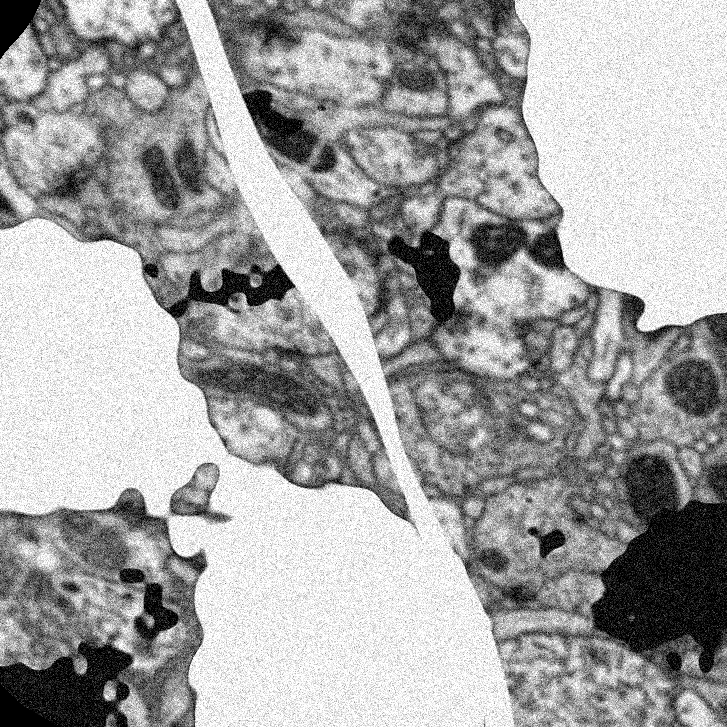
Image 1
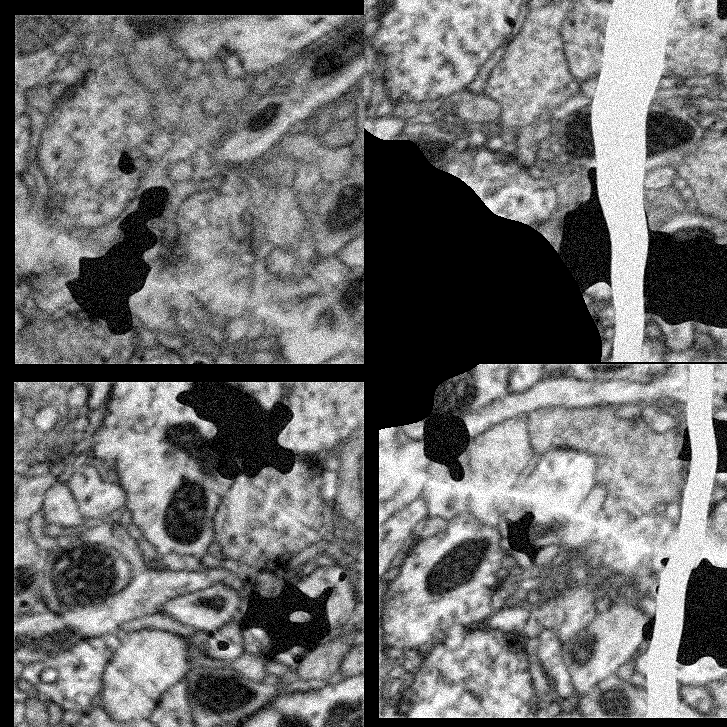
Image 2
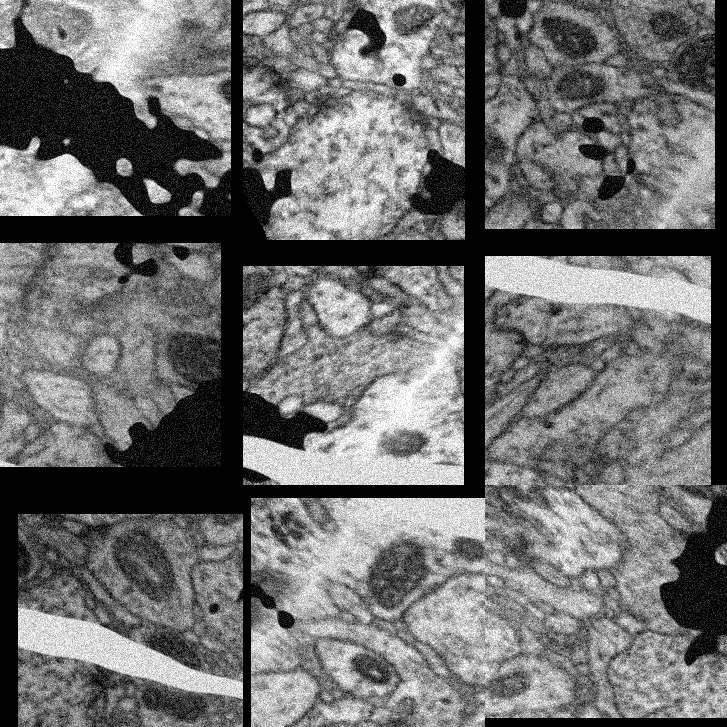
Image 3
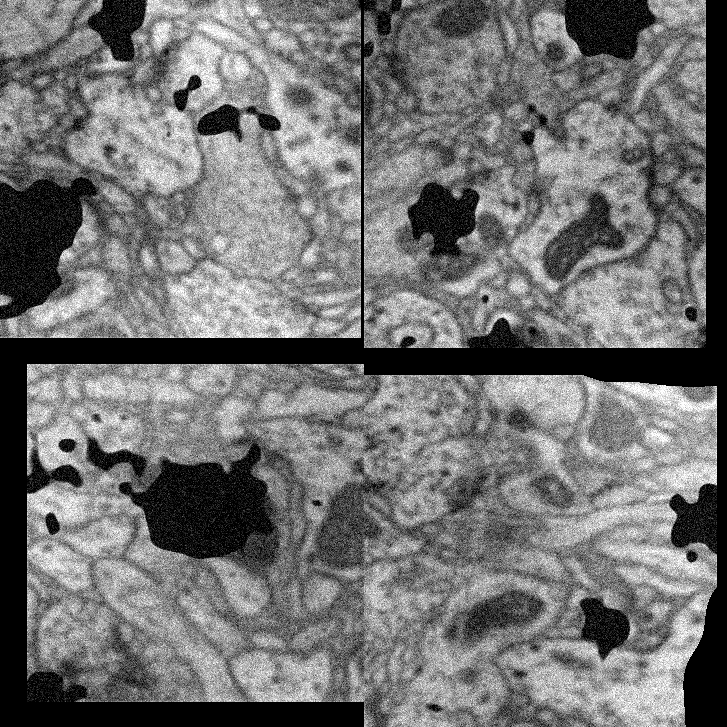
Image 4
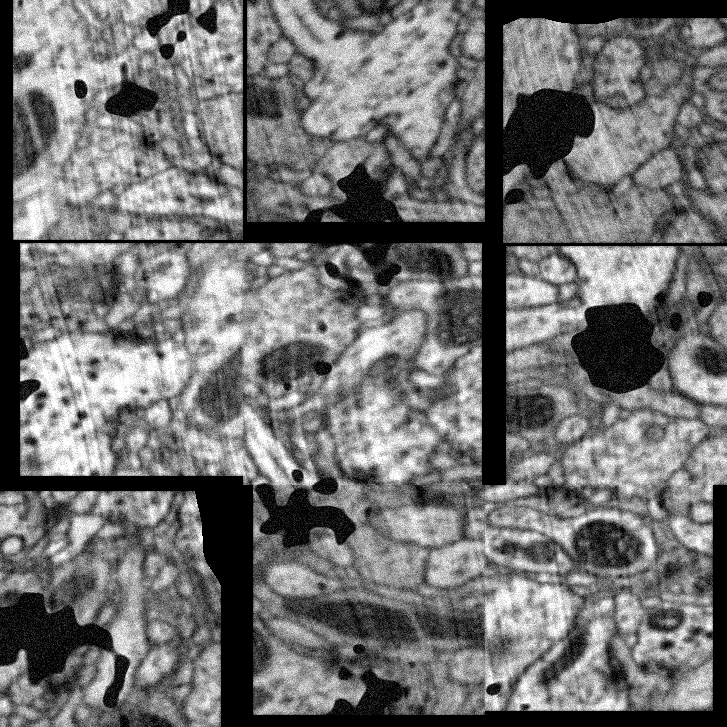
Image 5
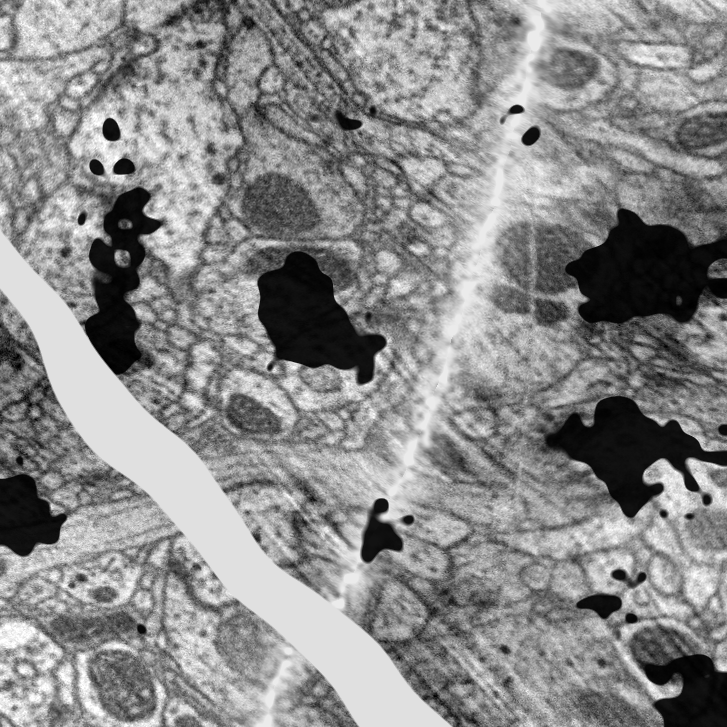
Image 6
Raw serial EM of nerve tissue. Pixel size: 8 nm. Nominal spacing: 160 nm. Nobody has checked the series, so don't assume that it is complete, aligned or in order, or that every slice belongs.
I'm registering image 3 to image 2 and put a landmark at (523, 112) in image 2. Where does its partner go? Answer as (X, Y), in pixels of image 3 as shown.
(126, 601)

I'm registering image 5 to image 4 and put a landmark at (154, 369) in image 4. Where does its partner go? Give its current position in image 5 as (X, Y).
(214, 264)

